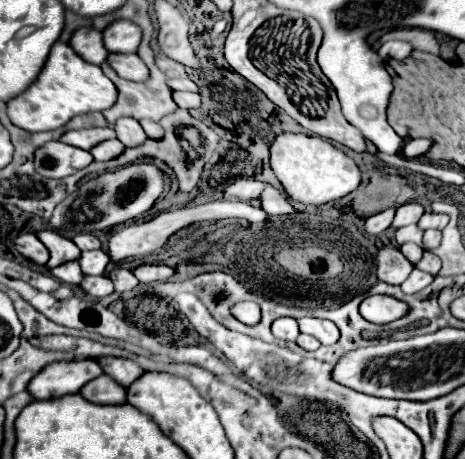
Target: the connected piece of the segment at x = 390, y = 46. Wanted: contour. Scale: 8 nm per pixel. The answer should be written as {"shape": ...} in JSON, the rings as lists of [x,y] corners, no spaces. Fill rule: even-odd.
{"shape":[[[390,40],[390,42],[384,42],[380,48],[378,48],[378,54],[386,60],[388,58],[394,58],[394,60],[406,60],[412,52],[412,46],[408,42],[400,42],[400,40]]]}

